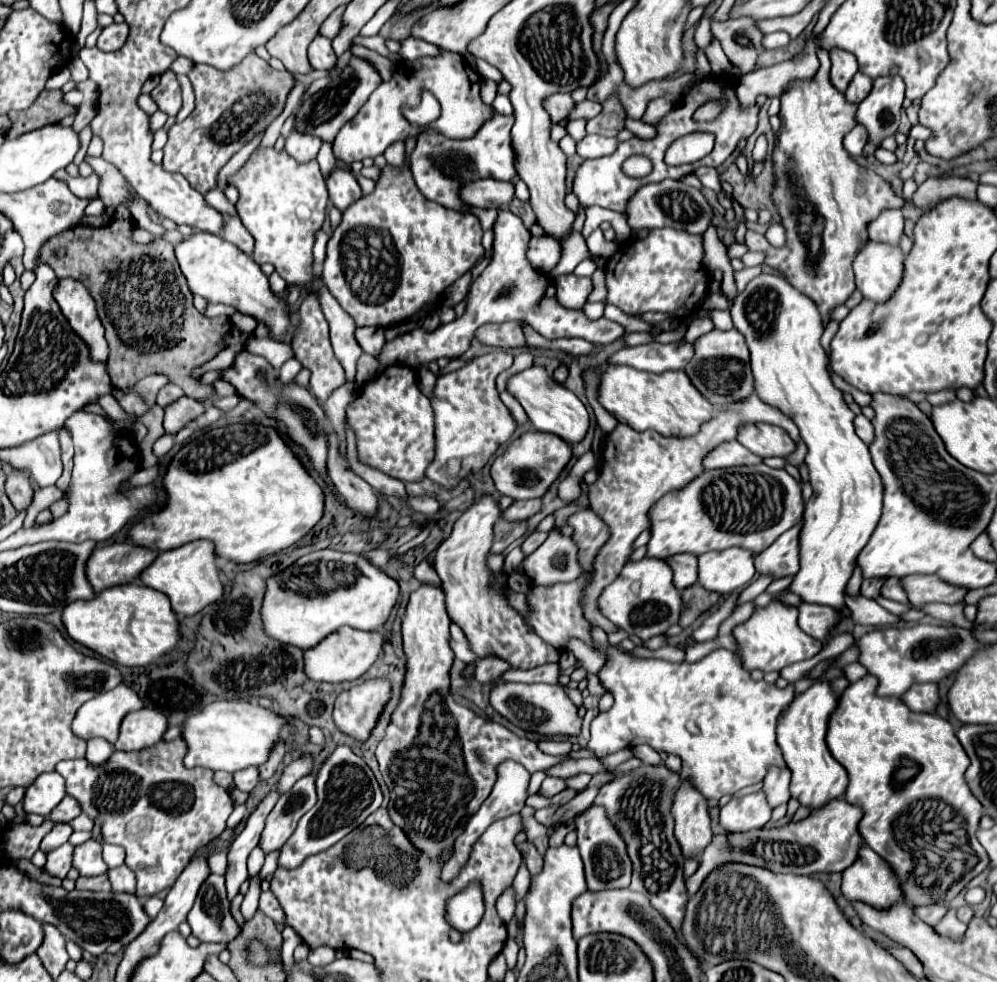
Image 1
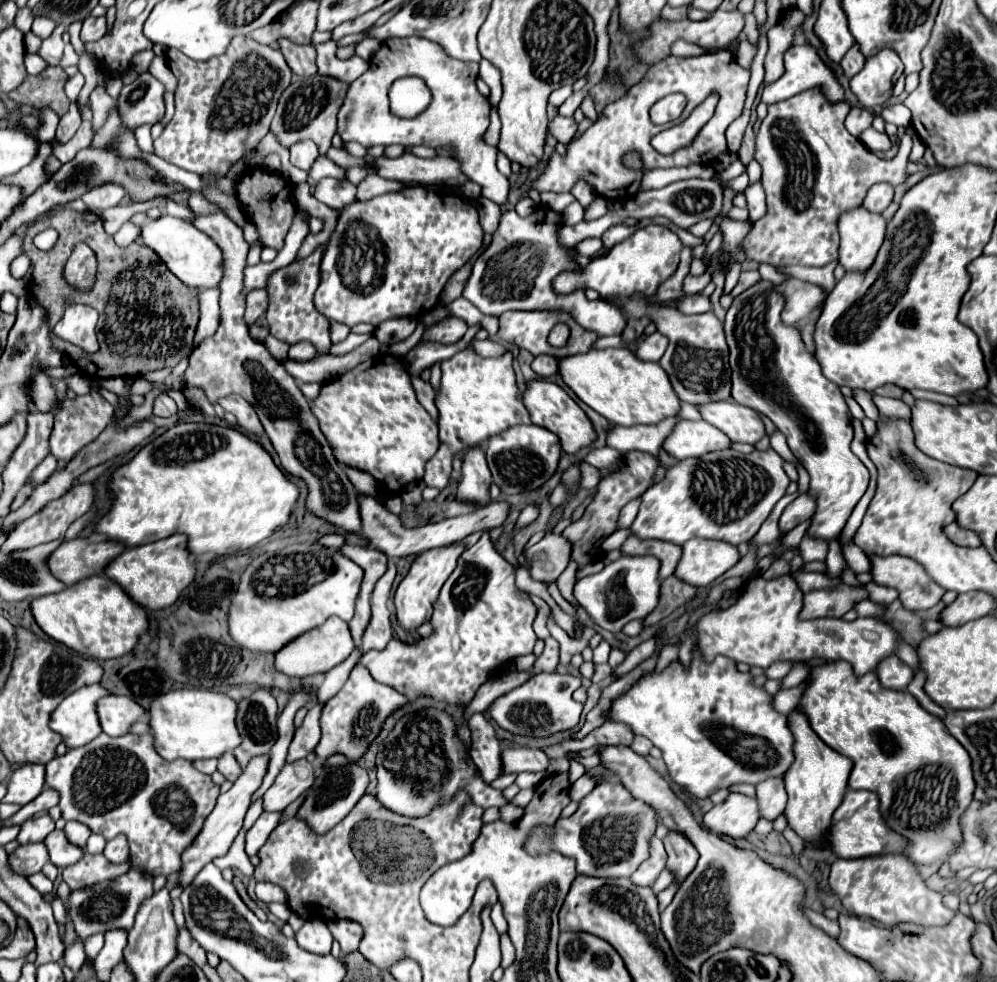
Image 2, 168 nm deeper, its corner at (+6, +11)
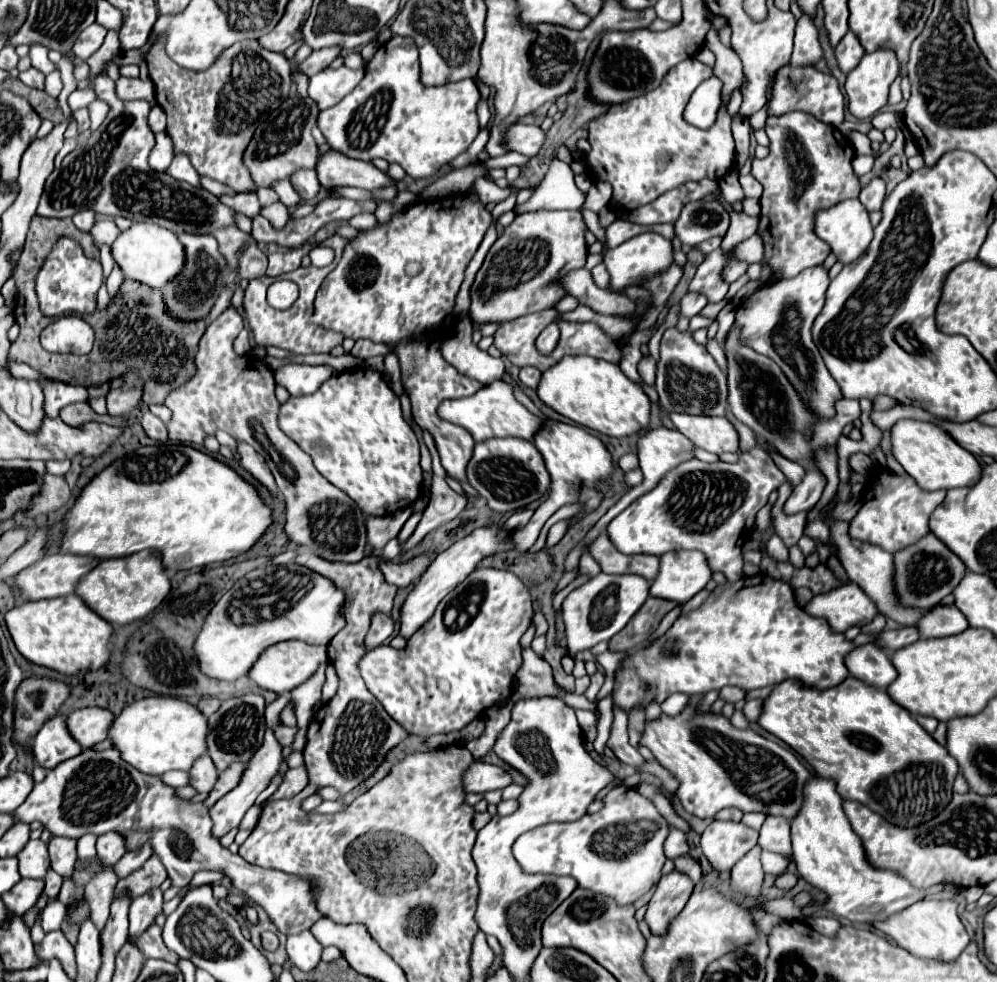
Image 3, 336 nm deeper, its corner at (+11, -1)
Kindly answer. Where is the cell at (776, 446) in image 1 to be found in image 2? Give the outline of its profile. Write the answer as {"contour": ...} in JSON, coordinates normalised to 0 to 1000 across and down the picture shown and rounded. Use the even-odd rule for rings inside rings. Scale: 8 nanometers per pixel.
{"contour":[[[734,407],[704,411],[700,420],[704,428],[724,438],[734,450],[758,452],[764,444],[768,444],[764,426],[756,418]]]}

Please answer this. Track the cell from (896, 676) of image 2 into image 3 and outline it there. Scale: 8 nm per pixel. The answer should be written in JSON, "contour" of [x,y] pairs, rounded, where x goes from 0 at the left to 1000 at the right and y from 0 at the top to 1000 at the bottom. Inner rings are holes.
{"contour":[[[876,656],[860,658],[858,666],[850,670],[850,680],[854,682],[854,688],[878,701],[890,701],[900,690],[900,682],[892,668]]]}

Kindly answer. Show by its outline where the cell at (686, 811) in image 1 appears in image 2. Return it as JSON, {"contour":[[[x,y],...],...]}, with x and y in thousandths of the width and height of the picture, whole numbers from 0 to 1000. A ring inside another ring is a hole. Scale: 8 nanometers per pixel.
{"contour":[[[672,847],[666,853],[666,862],[668,862],[668,886],[674,888],[676,898],[686,898],[686,894],[696,886],[698,878],[700,878],[700,870],[694,862],[694,857],[690,857],[688,851],[680,849],[680,847]]]}

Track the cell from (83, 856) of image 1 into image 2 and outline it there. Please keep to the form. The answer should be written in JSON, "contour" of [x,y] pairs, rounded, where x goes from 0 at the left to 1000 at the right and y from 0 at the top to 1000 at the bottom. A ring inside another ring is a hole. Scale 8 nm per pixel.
{"contour":[[[52,845],[52,849],[48,849],[48,853],[44,853],[44,862],[48,862],[48,872],[50,878],[58,884],[70,882],[74,878],[80,876],[80,872],[84,870],[82,864],[72,862],[62,845]]]}

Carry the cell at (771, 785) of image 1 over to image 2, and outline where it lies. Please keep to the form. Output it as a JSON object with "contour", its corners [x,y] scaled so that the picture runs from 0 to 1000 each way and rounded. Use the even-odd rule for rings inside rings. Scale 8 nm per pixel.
{"contour":[[[782,792],[766,794],[764,798],[758,800],[758,809],[762,819],[762,831],[776,837],[788,823],[790,811],[786,804],[786,796]]]}

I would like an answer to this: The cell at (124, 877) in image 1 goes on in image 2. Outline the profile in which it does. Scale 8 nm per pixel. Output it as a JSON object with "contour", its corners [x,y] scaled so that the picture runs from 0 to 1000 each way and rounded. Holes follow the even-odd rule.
{"contour":[[[124,853],[108,855],[106,864],[104,864],[104,872],[110,878],[124,878],[124,876],[128,876],[128,857]]]}

